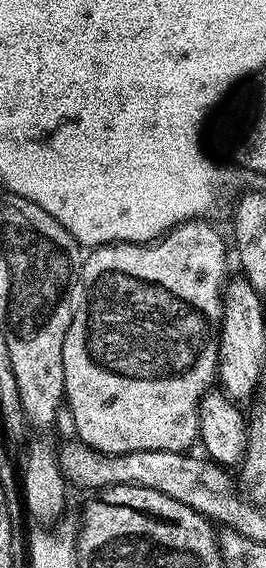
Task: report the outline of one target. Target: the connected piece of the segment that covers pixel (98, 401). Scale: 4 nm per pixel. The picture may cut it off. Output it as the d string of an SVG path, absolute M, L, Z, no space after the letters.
M191 220L189 222L180 222L173 226L163 236L151 242L113 242L110 246L98 246L91 251L92 254L83 259L80 268L80 292L79 301L76 303L74 320L70 320L70 328L66 332L66 344L62 344L62 368L64 369L64 397L66 399L66 410L72 413L72 426L76 429L76 434L81 443L89 446L92 450L97 450L102 454L126 454L128 452L142 452L143 450L179 450L187 451L191 442L197 441L200 432L200 402L213 389L214 383L218 378L218 367L220 364L220 329L222 328L224 316L224 294L226 287L226 277L224 273L228 270L228 258L230 262L230 250L224 247L224 238L211 226L208 220Z

